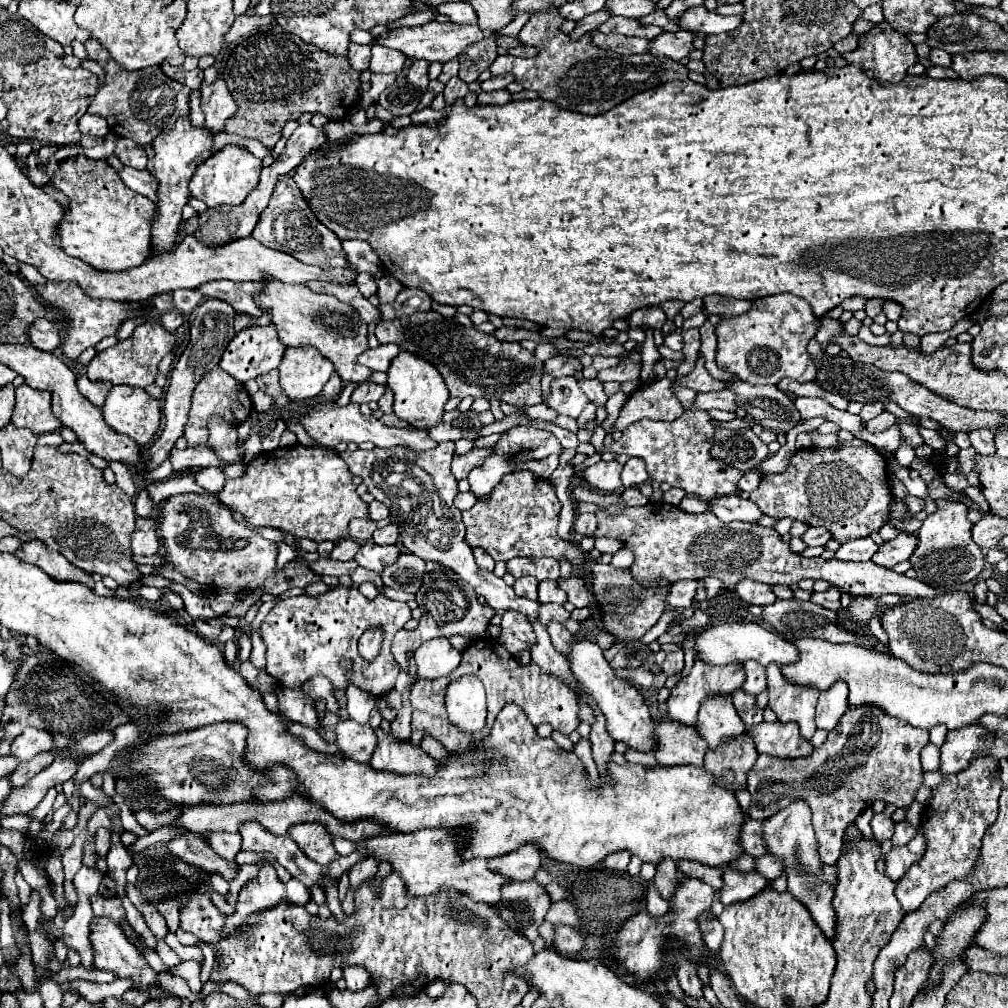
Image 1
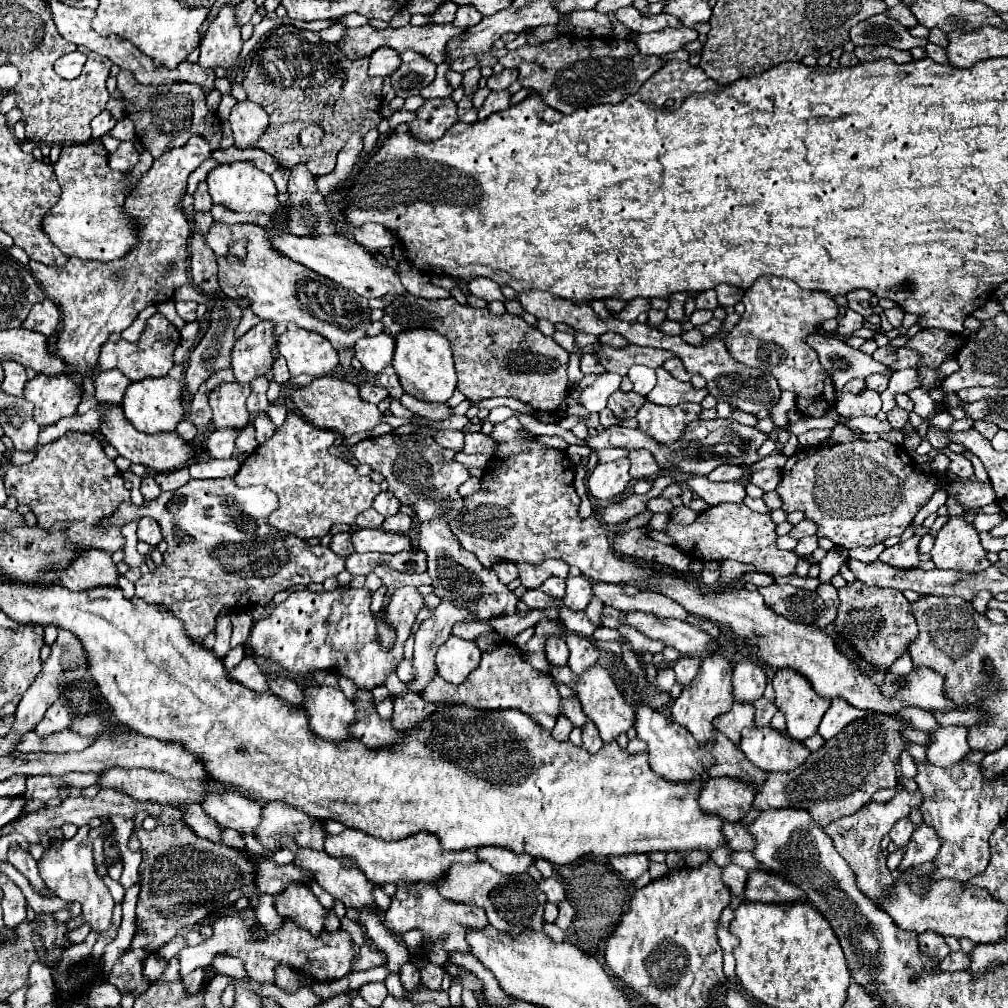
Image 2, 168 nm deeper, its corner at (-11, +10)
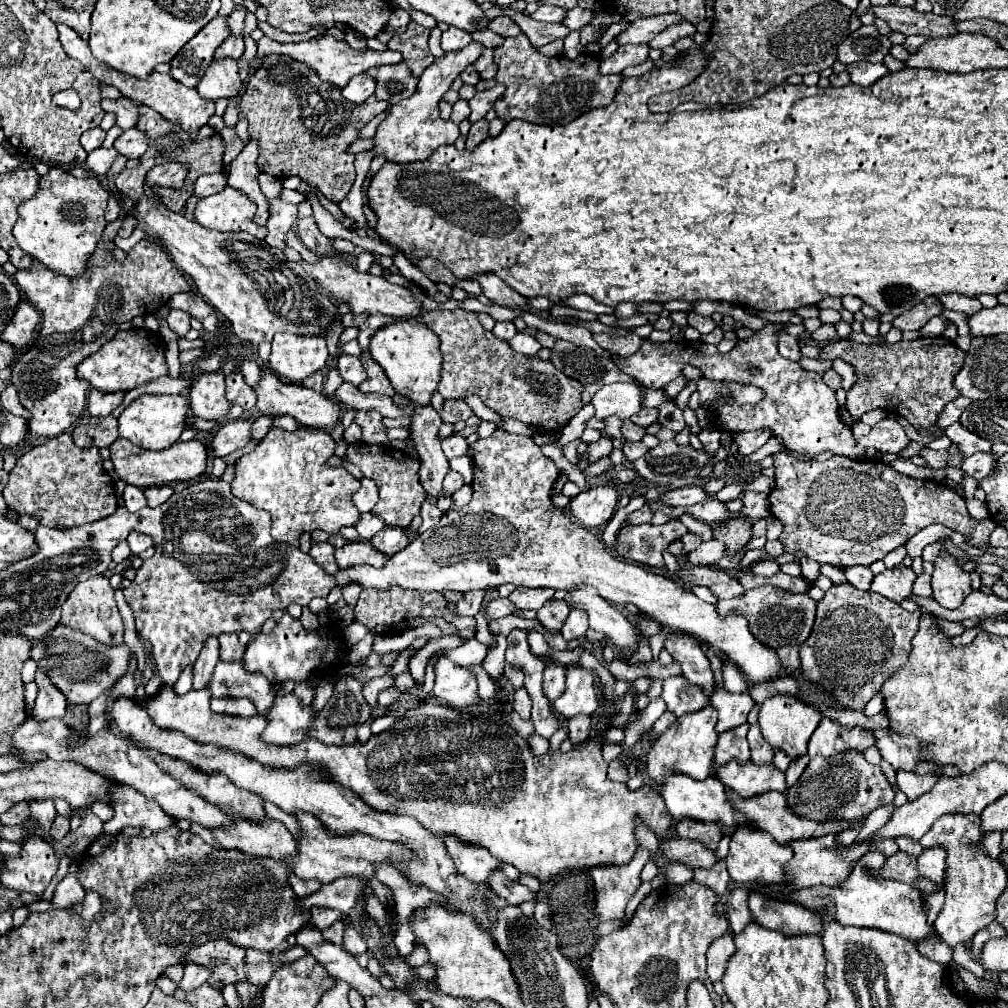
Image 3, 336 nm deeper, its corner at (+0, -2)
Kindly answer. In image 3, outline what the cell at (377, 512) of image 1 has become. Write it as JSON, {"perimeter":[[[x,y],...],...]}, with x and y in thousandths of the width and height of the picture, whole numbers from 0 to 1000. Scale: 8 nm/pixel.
{"perimeter":[[[360,509],[358,515],[356,515],[354,521],[352,521],[358,537],[366,537],[366,535],[368,535],[374,527],[378,527],[380,523],[382,523],[382,519],[380,519],[376,513],[368,511],[368,509]]]}

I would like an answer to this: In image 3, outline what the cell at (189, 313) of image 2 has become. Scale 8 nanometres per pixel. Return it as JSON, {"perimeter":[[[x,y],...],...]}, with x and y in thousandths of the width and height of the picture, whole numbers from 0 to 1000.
{"perimeter":[[[170,309],[168,311],[168,314],[166,314],[166,322],[176,330],[176,332],[180,332],[180,334],[184,334],[184,330],[189,326],[189,322],[188,322],[188,313],[186,311],[182,311],[182,309]]]}

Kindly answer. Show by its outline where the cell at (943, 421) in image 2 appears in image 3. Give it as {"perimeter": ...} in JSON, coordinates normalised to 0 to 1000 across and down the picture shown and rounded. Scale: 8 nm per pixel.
{"perimeter":[[[945,420],[938,426],[939,434],[943,436],[943,439],[955,449],[955,453],[963,453],[965,449],[969,447],[975,447],[975,449],[981,449],[983,447],[983,439],[967,430],[963,430],[961,426],[957,426],[953,420]]]}

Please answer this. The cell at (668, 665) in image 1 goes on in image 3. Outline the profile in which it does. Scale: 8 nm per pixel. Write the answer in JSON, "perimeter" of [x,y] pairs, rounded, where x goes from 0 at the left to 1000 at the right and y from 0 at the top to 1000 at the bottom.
{"perimeter":[[[664,672],[658,676],[658,689],[662,697],[662,703],[666,707],[682,709],[688,705],[693,705],[703,699],[703,691],[693,686],[693,682],[688,682],[680,676],[680,672]]]}

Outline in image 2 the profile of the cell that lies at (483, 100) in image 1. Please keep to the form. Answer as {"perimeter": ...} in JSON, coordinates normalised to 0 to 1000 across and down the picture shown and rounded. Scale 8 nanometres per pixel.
{"perimeter":[[[488,90],[480,104],[474,110],[474,118],[482,118],[486,112],[496,110],[496,108],[504,108],[506,106],[506,92],[504,90]]]}

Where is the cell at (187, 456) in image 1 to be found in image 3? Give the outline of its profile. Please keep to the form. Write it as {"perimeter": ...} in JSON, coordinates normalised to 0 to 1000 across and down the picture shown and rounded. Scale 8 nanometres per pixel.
{"perimeter":[[[245,414],[245,416],[233,416],[233,418],[225,418],[211,436],[211,451],[213,453],[223,453],[235,445],[241,445],[247,436],[249,436],[249,422],[251,422],[253,414]]]}

